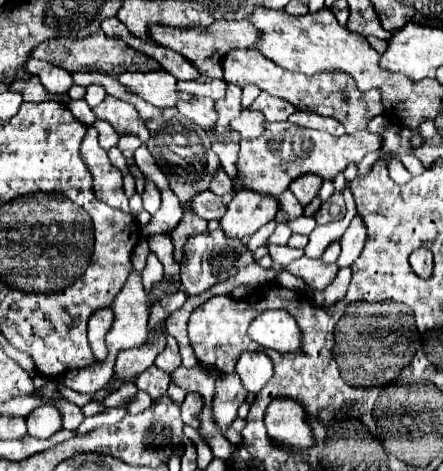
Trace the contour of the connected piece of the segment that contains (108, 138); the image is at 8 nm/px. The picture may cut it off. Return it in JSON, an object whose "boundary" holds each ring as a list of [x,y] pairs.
{"boundary":[[[96,121],[94,127],[96,127],[98,133],[100,133],[100,145],[102,145],[102,149],[108,151],[110,147],[114,147],[114,145],[118,143],[118,133],[116,133],[106,121]]]}

